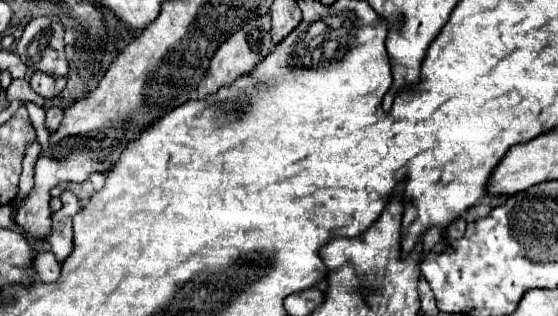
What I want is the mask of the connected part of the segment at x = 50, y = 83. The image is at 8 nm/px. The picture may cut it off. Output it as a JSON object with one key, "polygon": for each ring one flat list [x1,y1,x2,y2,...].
{"polygon":[[32,74,30,86,34,92,44,96,46,100,54,100,60,96,60,92,66,88,66,78,46,78,46,74]]}

